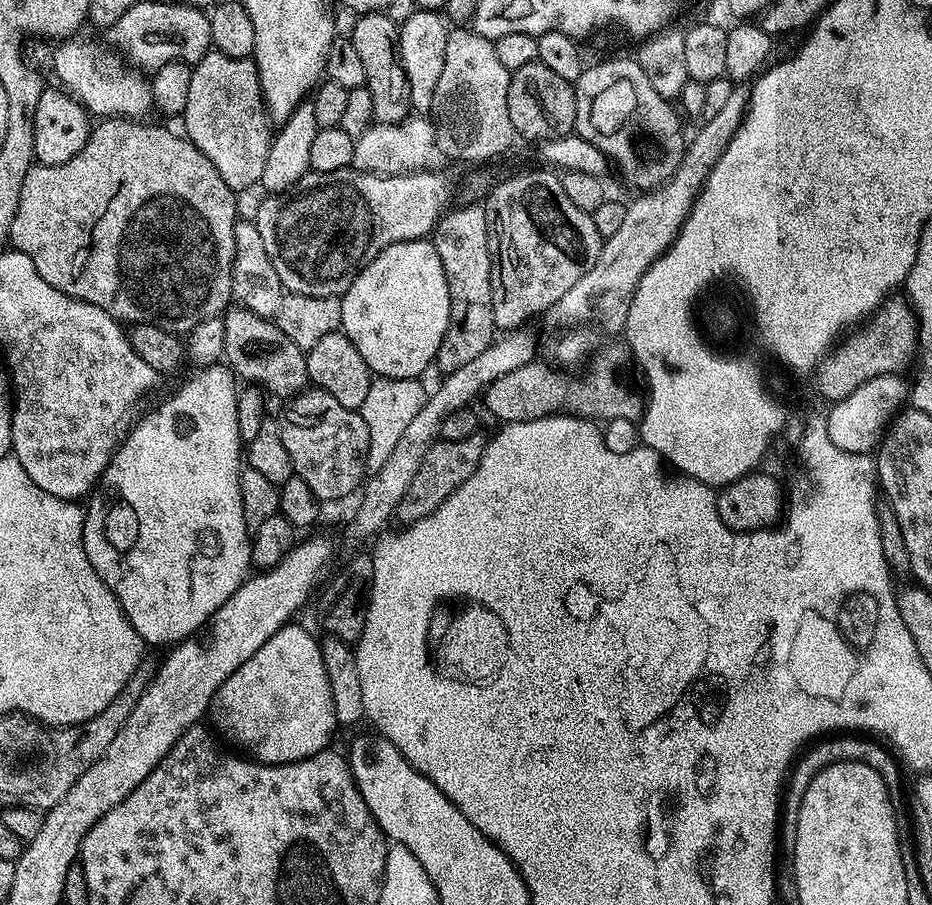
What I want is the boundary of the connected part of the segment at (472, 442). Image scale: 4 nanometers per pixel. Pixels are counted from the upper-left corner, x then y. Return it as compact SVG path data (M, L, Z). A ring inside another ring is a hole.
M477 434L458 442L439 439L430 446L430 450L426 450L426 458L422 458L422 466L418 466L418 474L414 474L414 482L410 482L406 498L402 498L402 502L396 507L395 519L401 520L401 525L412 524L438 510L438 506L442 506L442 502L446 502L446 498L454 494L454 490L458 490L458 486L462 486L462 482L466 482L470 474L474 474L484 453L486 440L482 437L483 435Z

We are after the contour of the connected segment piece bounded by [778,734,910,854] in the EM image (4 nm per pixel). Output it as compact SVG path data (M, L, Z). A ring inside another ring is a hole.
M832 734L827 738L817 739L815 743L813 743L811 747L809 747L807 751L799 757L798 764L801 764L804 768L808 768L808 773L804 776L804 772L799 768L799 766L793 767L790 772L790 779L786 784L786 791L782 796L782 820L785 825L788 823L788 828L781 827L779 829L778 844L785 853L791 854L794 850L796 829L792 826L798 822L798 810L802 806L802 798L806 794L806 786L810 786L812 777L816 776L822 770L826 770L826 766L834 766L836 762L853 760L854 762L862 762L866 766L870 766L874 770L878 770L878 774L882 778L882 782L886 782L886 790L890 794L890 802L894 806L896 813L904 814L909 811L910 796L906 790L904 793L904 780L900 777L901 765L898 763L897 757L893 755L893 753L889 751L883 743L880 743L880 745L875 744L875 742L880 743L875 739L865 738L860 734ZM895 759L897 760L898 765L896 765Z

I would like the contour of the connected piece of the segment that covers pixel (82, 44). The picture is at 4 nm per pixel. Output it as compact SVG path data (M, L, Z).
M68 38L56 48L52 56L52 68L56 71L55 83L65 89L68 95L79 100L89 113L96 118L144 118L153 111L152 85L143 71L129 66L111 47L100 47L81 38Z

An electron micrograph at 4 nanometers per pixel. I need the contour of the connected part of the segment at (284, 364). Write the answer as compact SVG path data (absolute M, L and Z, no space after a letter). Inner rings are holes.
M239 306L229 307L222 319L226 331L225 361L239 379L261 386L269 395L272 393L282 400L295 396L309 385L305 351L294 345L275 321Z

